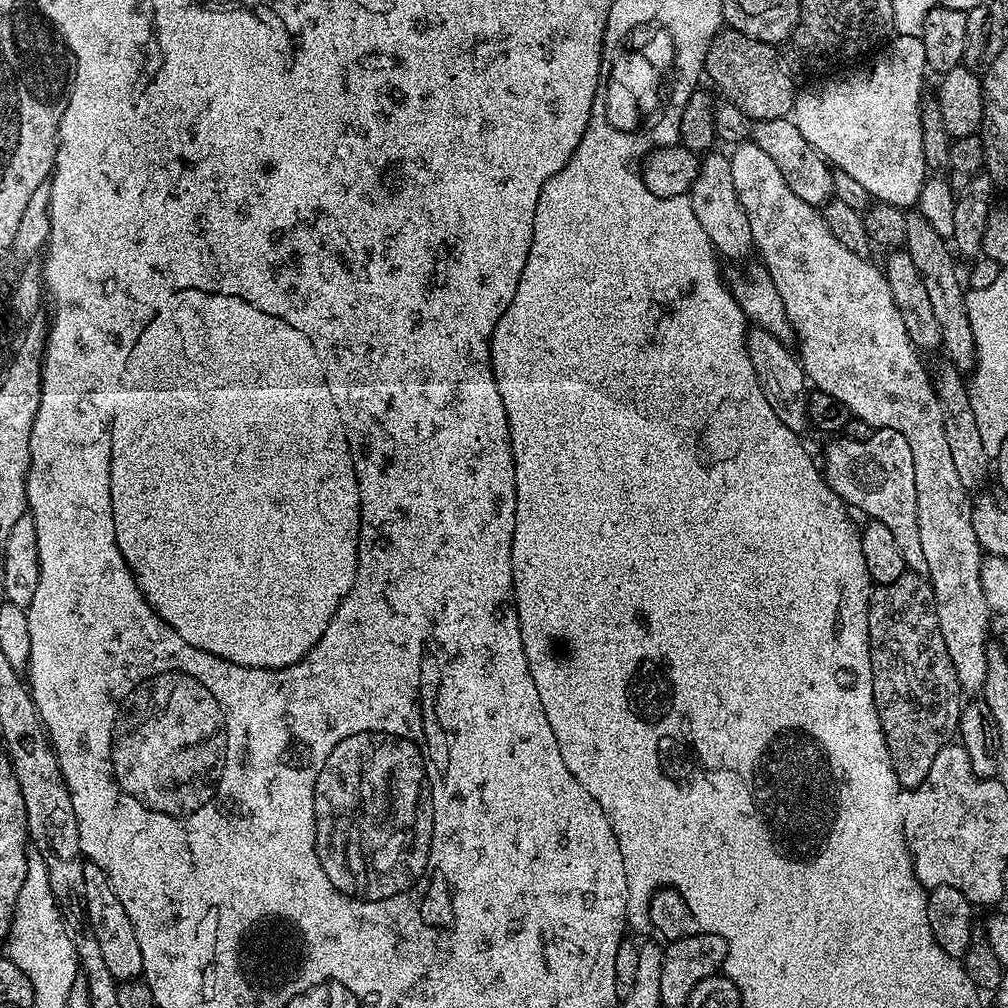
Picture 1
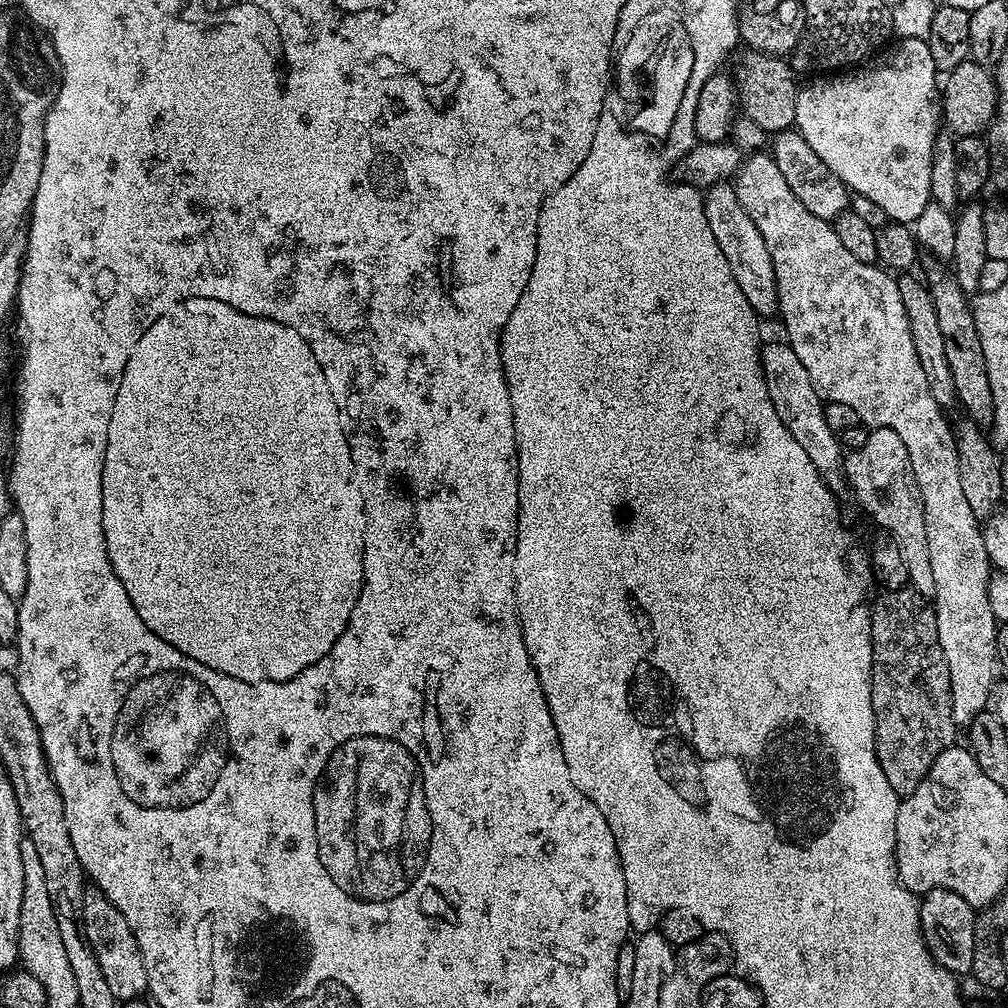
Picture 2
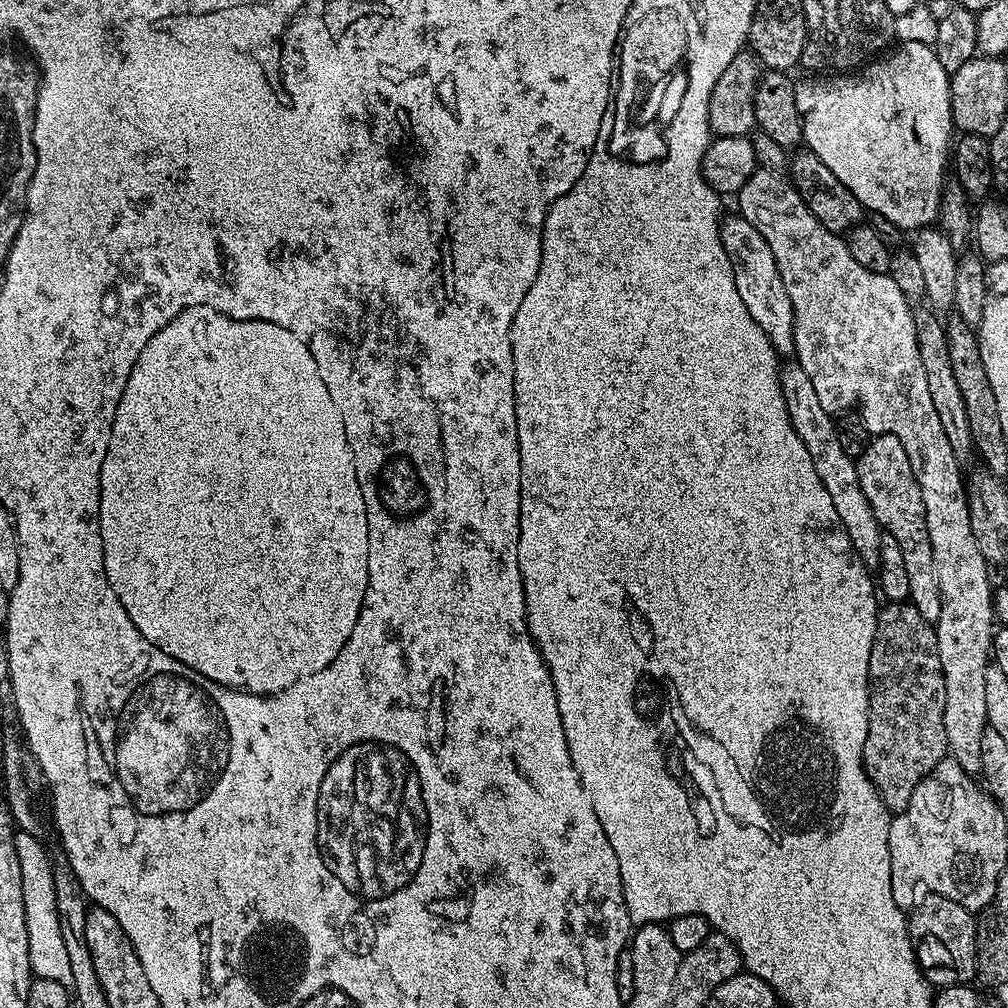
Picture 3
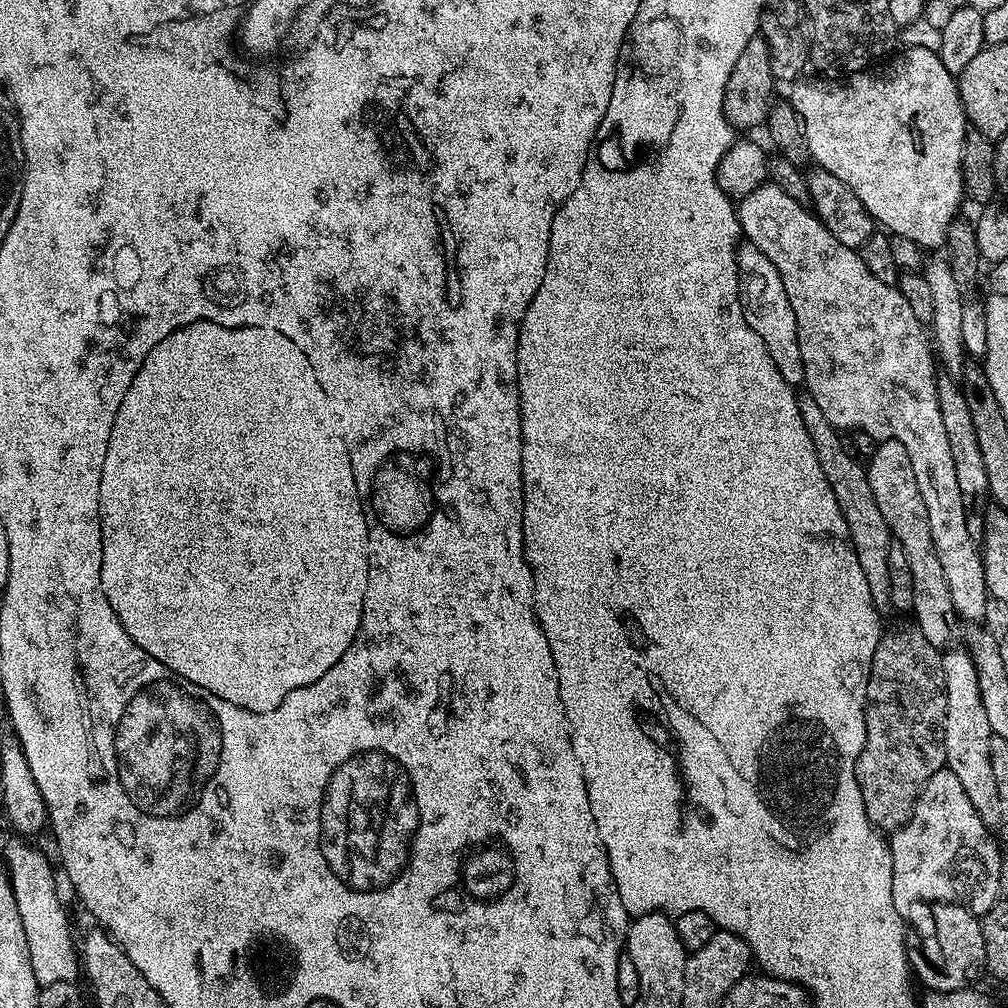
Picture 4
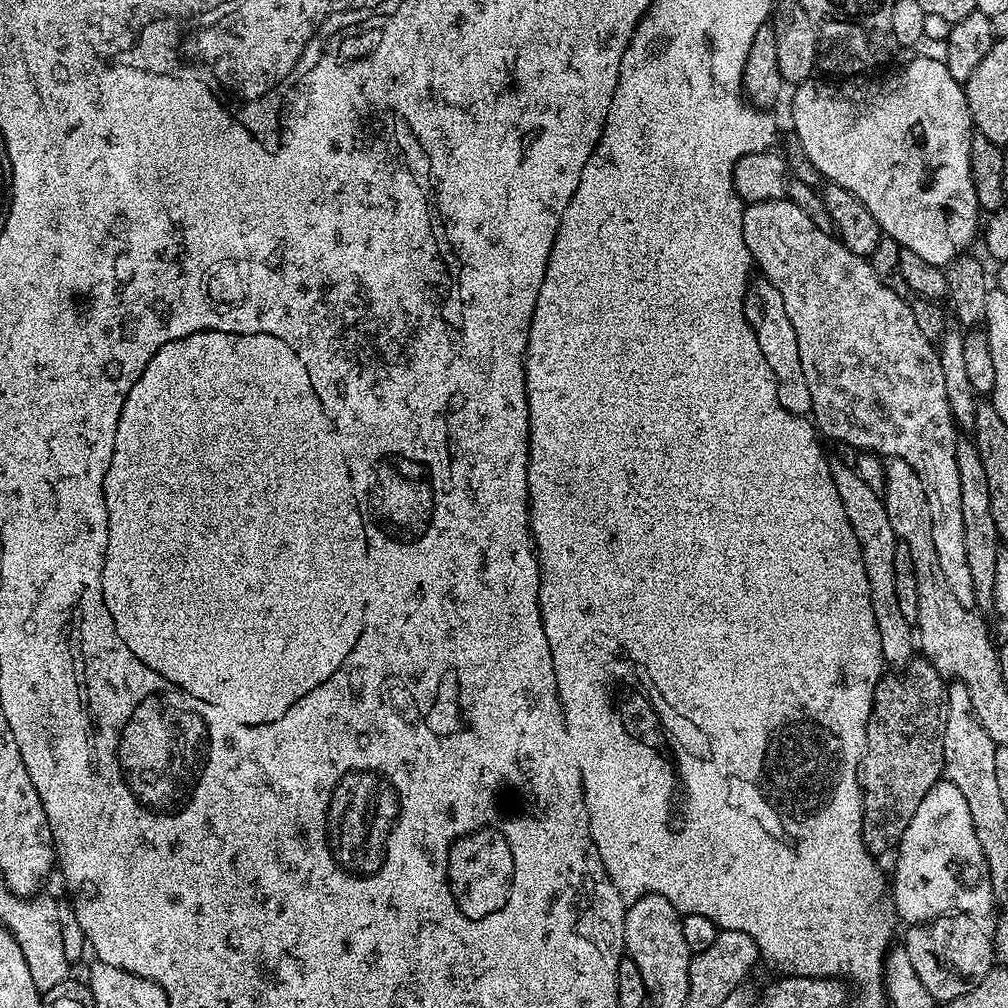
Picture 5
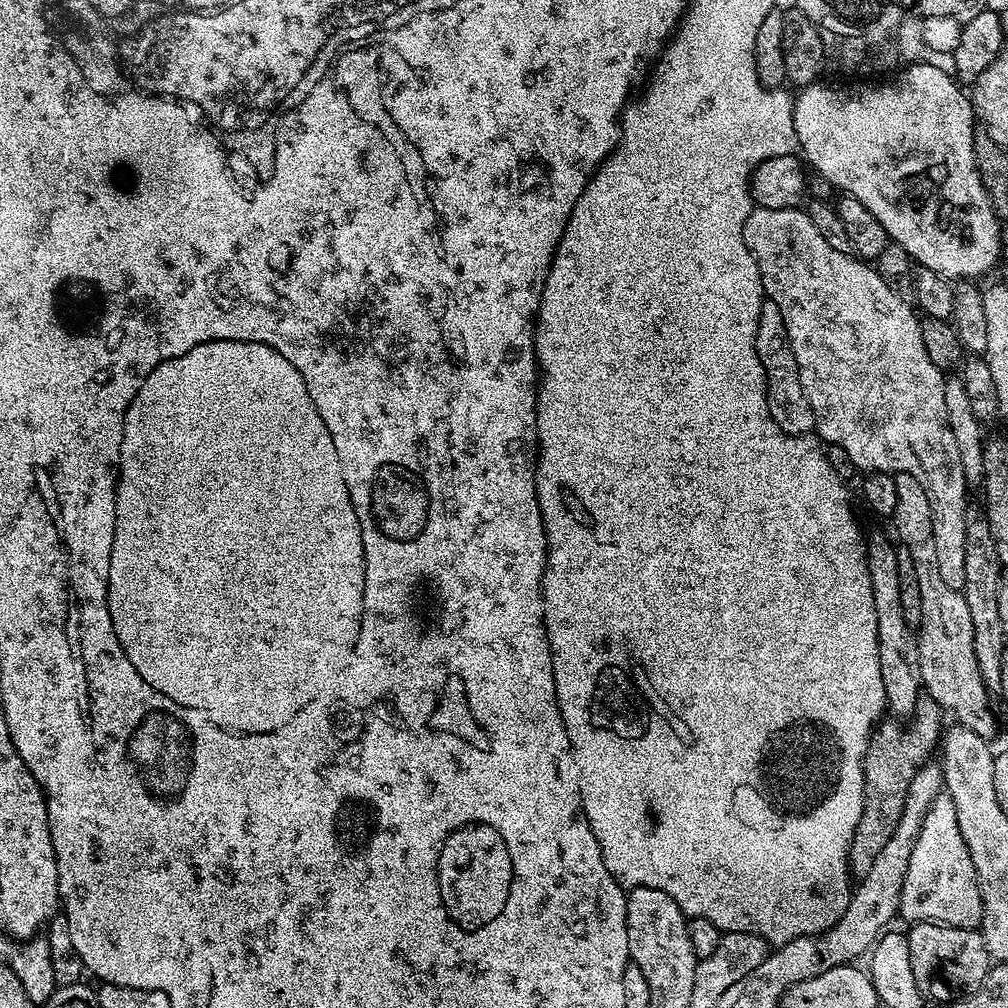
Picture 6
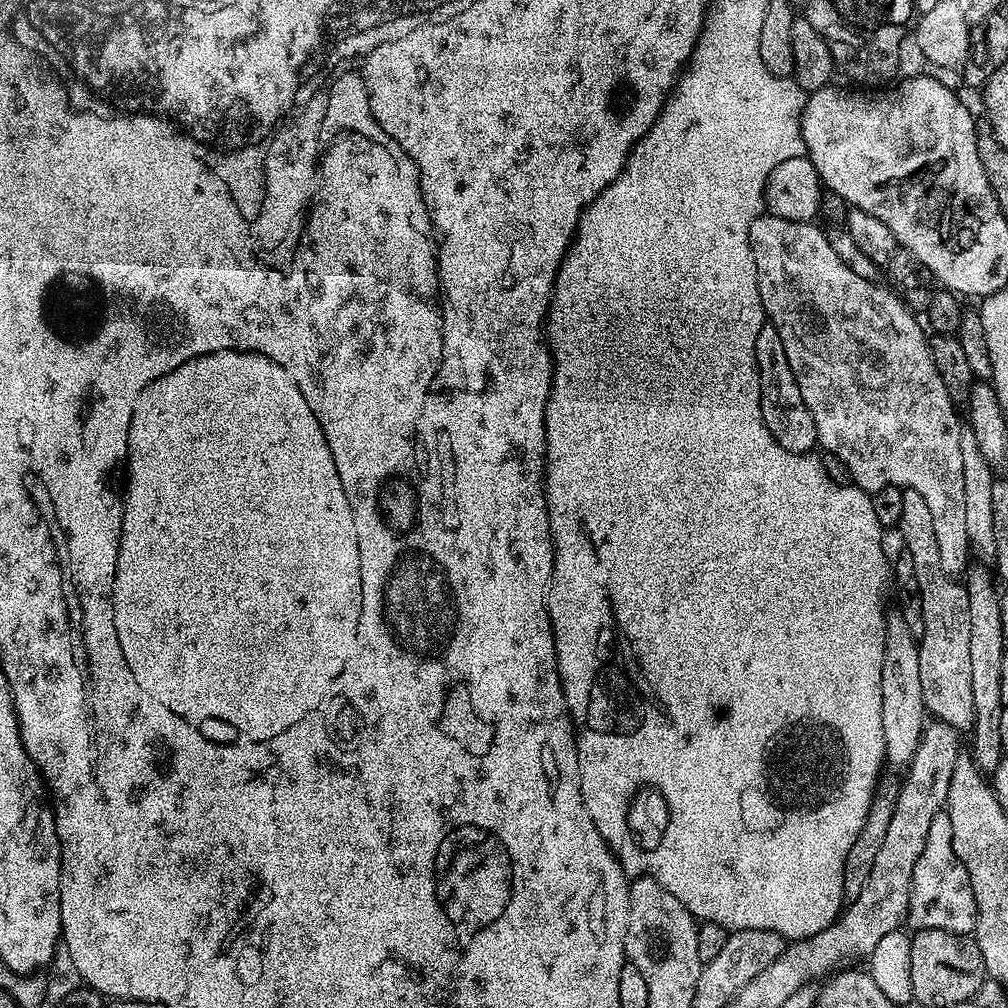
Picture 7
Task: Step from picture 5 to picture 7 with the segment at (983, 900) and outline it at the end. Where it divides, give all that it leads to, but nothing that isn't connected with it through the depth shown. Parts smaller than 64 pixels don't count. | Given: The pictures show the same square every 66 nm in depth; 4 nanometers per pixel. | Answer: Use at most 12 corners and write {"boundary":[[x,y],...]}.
{"boundary":[[946,814],[914,866],[907,923],[976,931],[970,874]]}

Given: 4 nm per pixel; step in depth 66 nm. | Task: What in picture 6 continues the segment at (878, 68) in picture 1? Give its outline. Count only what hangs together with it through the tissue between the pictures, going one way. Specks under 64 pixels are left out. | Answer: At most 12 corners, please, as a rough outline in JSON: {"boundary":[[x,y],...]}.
{"boundary":[[909,63],[795,93],[812,172],[949,282],[1000,256],[969,93]]}

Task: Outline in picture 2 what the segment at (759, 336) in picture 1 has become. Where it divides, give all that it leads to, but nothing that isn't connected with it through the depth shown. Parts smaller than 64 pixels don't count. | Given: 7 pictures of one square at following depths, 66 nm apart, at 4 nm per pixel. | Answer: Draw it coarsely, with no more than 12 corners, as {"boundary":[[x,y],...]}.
{"boundary":[[792,345],[760,350],[778,418],[837,498],[846,451]]}

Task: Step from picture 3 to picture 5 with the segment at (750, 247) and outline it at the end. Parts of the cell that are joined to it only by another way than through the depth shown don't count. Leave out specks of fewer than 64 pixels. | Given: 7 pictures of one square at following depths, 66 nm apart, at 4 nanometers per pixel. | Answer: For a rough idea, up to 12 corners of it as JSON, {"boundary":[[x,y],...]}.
{"boundary":[[749,283],[744,313],[755,330],[779,404],[807,415],[810,390],[782,294]]}

